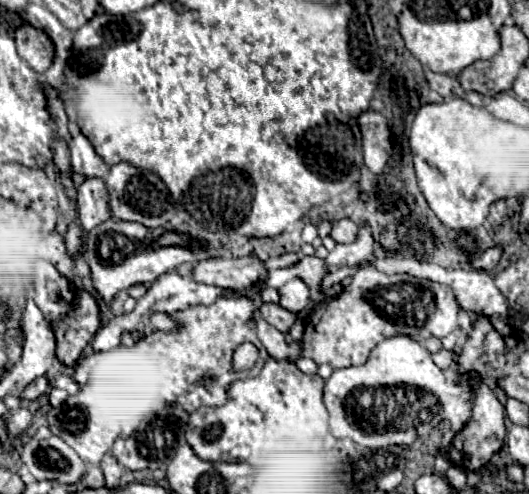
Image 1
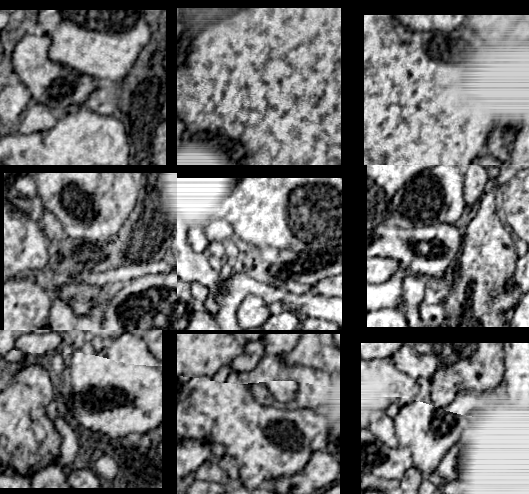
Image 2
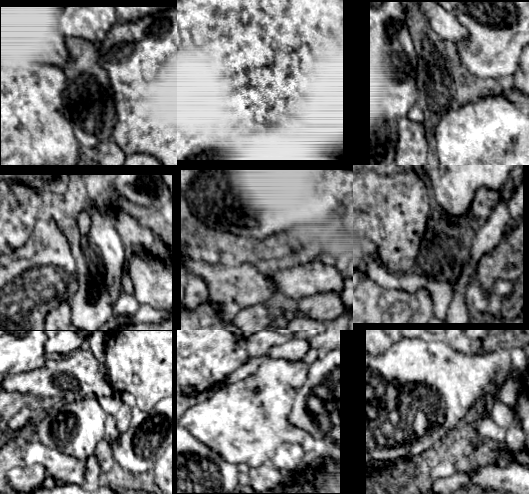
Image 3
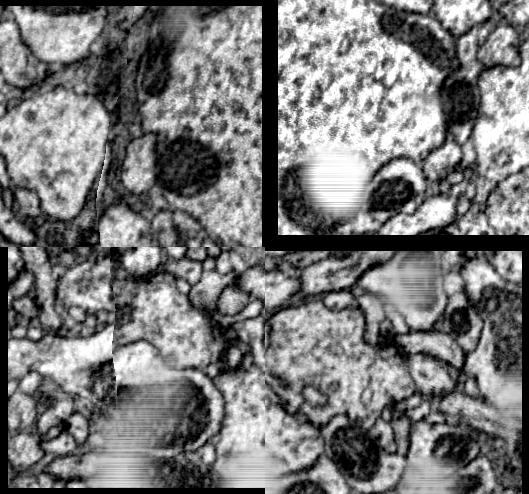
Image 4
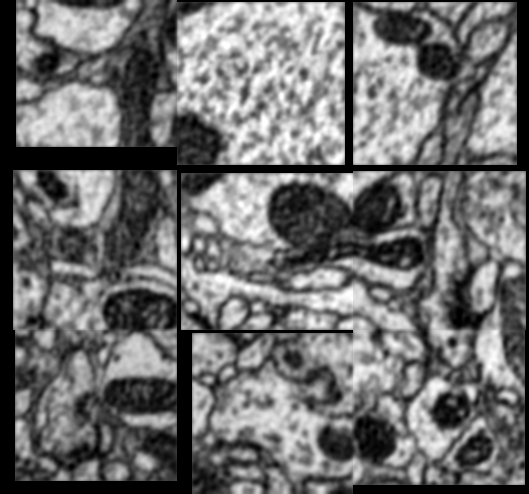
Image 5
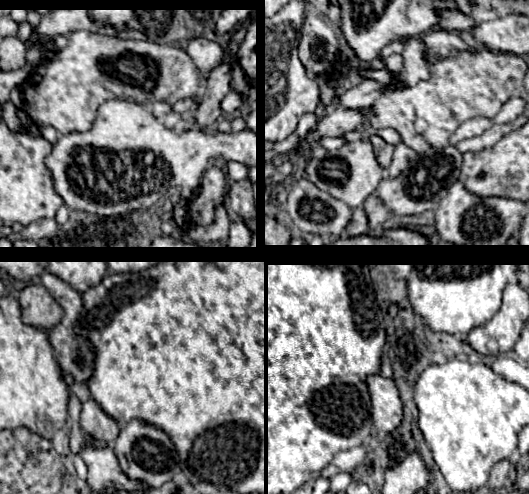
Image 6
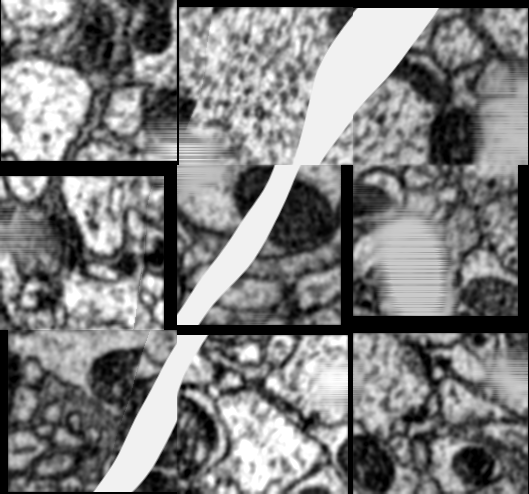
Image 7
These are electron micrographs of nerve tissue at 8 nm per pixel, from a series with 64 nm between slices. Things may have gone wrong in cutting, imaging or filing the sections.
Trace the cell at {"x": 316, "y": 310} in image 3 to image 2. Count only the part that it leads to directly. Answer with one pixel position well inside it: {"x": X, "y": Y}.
{"x": 252, "y": 311}

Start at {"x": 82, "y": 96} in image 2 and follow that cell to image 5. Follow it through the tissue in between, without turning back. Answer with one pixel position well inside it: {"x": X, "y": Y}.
{"x": 34, "y": 58}

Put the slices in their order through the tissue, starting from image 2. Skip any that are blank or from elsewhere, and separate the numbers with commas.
2, 5, 1, 6, 4, 7, 3

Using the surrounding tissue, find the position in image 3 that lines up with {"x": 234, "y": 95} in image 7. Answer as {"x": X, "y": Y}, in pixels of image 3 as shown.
{"x": 276, "y": 70}

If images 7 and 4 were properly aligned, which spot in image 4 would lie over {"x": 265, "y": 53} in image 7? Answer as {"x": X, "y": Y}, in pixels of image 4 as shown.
{"x": 294, "y": 41}

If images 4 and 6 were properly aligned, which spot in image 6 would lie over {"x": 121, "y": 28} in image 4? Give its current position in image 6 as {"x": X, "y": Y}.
{"x": 403, "y": 301}

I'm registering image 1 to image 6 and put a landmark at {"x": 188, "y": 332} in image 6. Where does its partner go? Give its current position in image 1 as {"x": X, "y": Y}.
{"x": 183, "y": 72}

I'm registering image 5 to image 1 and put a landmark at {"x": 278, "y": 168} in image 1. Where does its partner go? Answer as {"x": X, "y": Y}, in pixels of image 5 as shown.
{"x": 244, "y": 179}

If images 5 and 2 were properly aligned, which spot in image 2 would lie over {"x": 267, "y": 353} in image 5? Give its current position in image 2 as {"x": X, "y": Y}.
{"x": 263, "y": 354}

